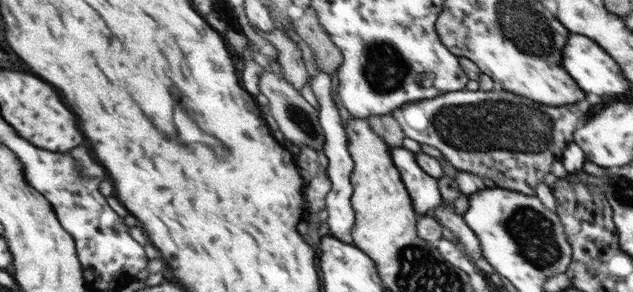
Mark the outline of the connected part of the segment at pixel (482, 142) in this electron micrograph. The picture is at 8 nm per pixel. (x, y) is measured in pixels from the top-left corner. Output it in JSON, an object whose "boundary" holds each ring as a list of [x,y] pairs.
{"boundary":[[[495,87],[490,92],[462,89],[427,101],[417,100],[391,111],[390,115],[399,123],[405,138],[436,148],[457,171],[487,177],[499,188],[533,196],[533,186],[543,182],[551,162],[561,161],[559,154],[567,144],[551,140],[571,140],[573,130],[591,118],[589,112],[591,104],[585,100],[565,108],[549,108]]]}

